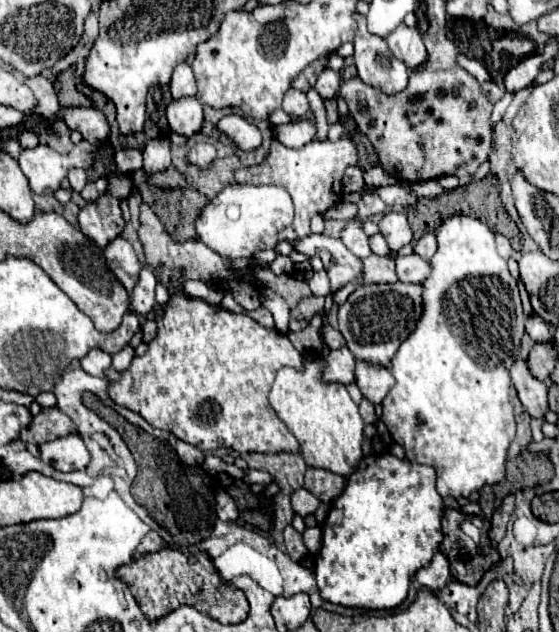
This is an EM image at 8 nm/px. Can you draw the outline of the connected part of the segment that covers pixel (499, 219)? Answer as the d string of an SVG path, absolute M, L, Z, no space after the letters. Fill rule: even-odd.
M489 176L485 180L473 180L467 186L459 186L455 190L449 190L449 192L437 196L437 198L419 198L419 202L415 206L411 206L409 212L407 212L411 230L413 230L413 238L419 240L425 232L435 232L441 226L443 220L447 220L451 216L457 216L457 214L465 214L465 216L479 218L481 222L485 222L495 232L507 236L509 242L511 242L511 246L519 250L523 246L523 236L517 230L515 222L505 214L505 210L501 206L501 198L499 198L499 188L497 186L499 186L497 178Z

